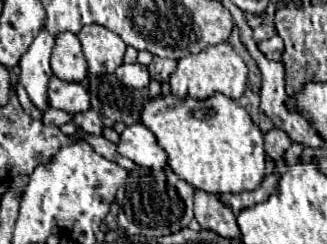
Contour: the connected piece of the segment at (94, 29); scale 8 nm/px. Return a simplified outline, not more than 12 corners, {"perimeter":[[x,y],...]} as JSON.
{"perimeter":[[96,23],[78,33],[92,75],[122,65],[122,37]]}

